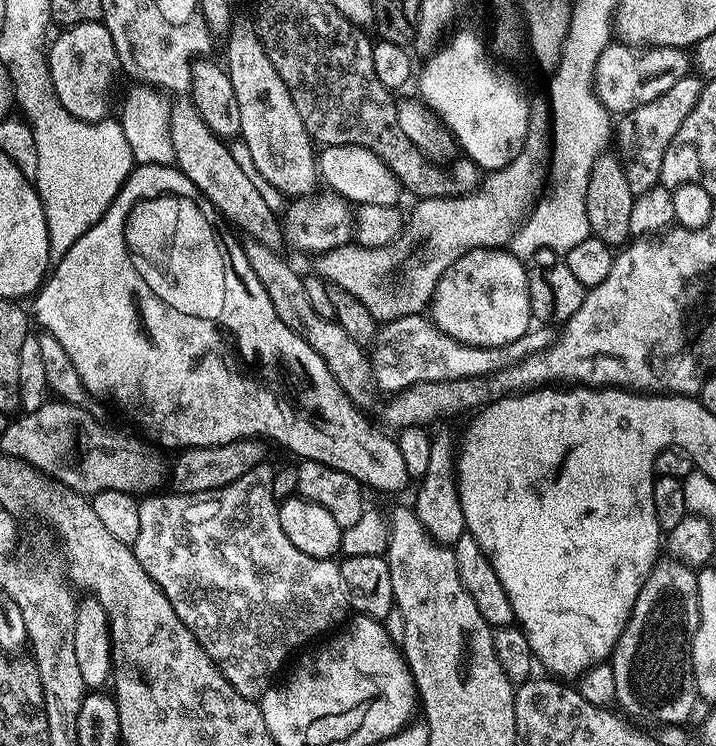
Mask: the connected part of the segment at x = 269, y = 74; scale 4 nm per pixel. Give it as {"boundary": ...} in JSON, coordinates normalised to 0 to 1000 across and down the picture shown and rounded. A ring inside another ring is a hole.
{"boundary":[[[328,17],[313,58],[313,86],[332,134],[334,181],[346,193],[360,231],[401,264],[434,261],[444,249],[444,217],[436,186],[422,169],[404,118],[366,62],[356,28],[348,20]]]}

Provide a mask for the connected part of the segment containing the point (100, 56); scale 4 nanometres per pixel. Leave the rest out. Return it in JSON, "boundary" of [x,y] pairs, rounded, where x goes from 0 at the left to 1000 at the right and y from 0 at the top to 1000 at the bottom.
{"boundary":[[[141,28],[110,31],[88,39],[84,48],[68,60],[64,82],[73,118],[87,143],[110,161],[134,165],[149,157],[151,134],[159,97],[166,92],[163,68],[154,43]]]}

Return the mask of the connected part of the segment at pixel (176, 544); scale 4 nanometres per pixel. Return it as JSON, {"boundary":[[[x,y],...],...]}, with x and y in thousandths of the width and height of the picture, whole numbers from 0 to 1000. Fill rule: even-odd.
{"boundary":[[[374,619],[358,623],[335,643],[291,660],[203,664],[196,670],[193,721],[187,731],[198,764],[237,802],[243,823],[277,855],[327,925],[351,938],[367,933],[380,921],[380,905],[397,889],[404,889],[402,878],[408,873],[434,865],[459,845],[479,838],[489,826],[483,780],[478,780],[473,755],[468,749],[446,751],[422,743],[394,712],[385,633],[377,623]]]}

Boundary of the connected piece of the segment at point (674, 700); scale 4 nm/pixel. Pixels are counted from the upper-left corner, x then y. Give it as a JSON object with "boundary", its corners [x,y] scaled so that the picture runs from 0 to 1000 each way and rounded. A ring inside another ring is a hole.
{"boundary":[[[923,748],[899,776],[877,838],[852,881],[862,942],[929,971],[955,971],[975,945],[966,897],[966,853],[978,832],[972,767],[948,748]]]}

